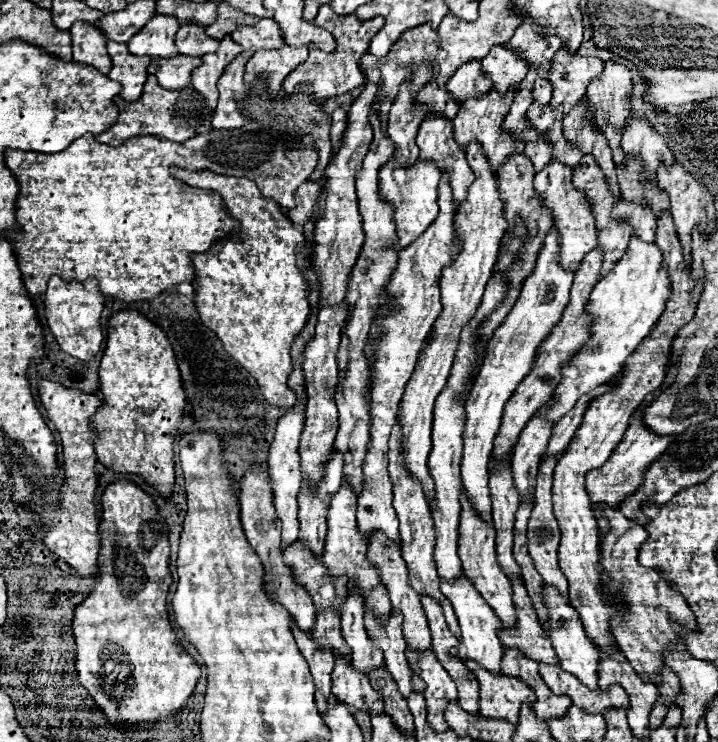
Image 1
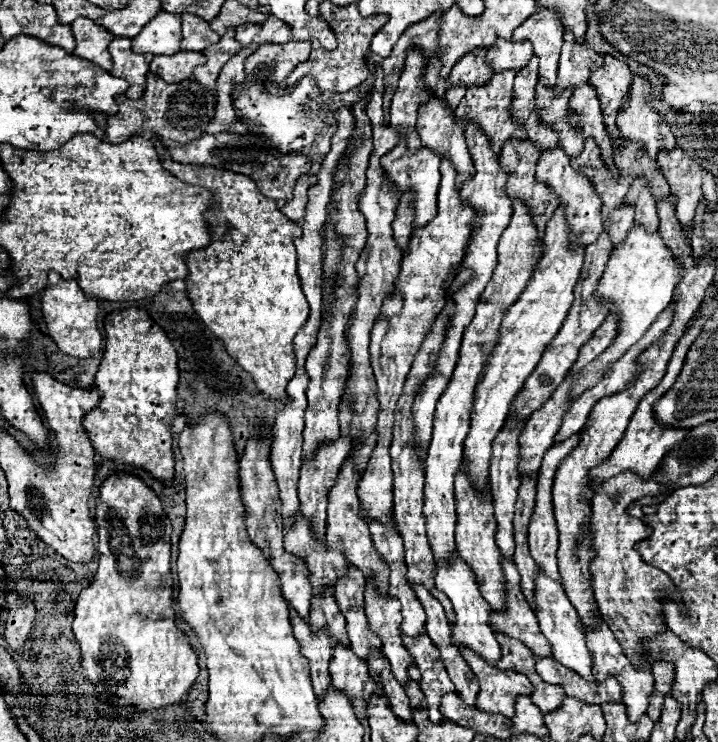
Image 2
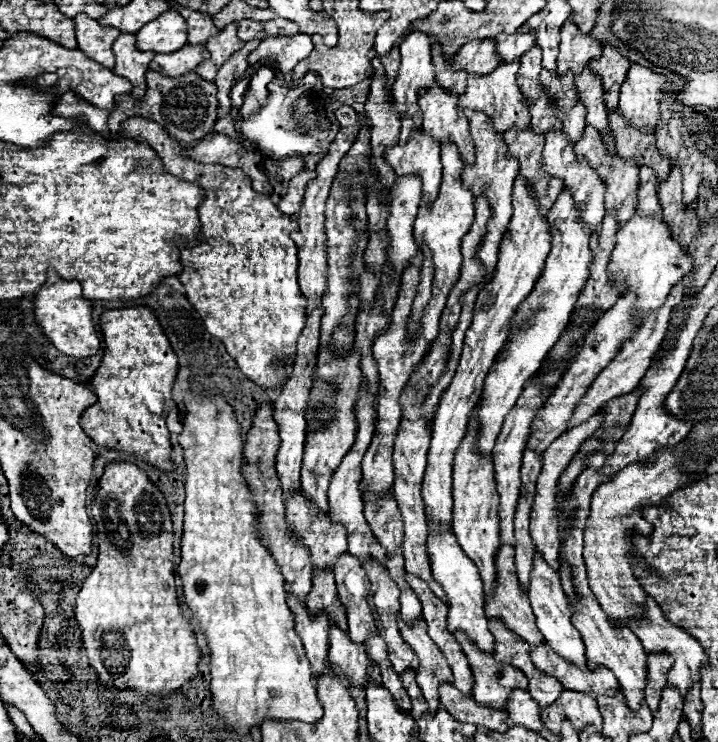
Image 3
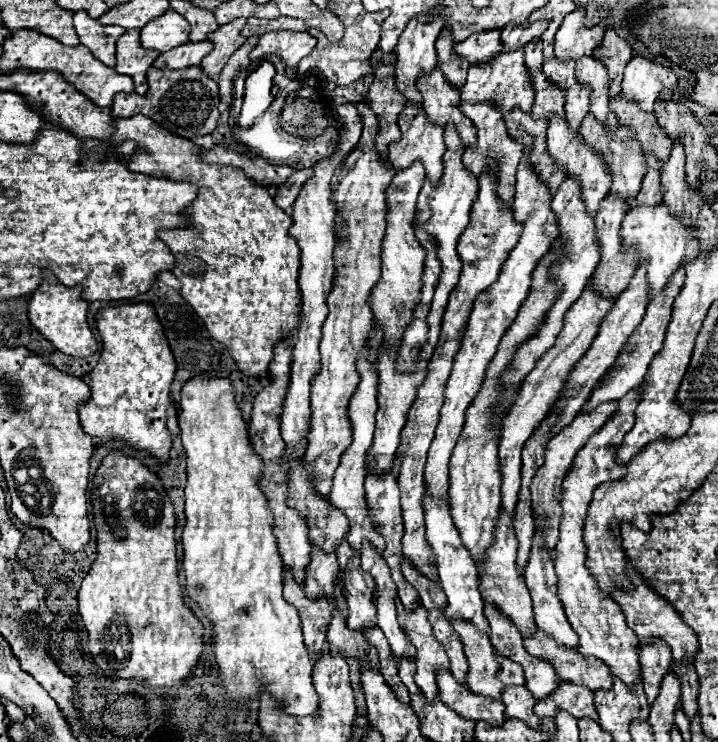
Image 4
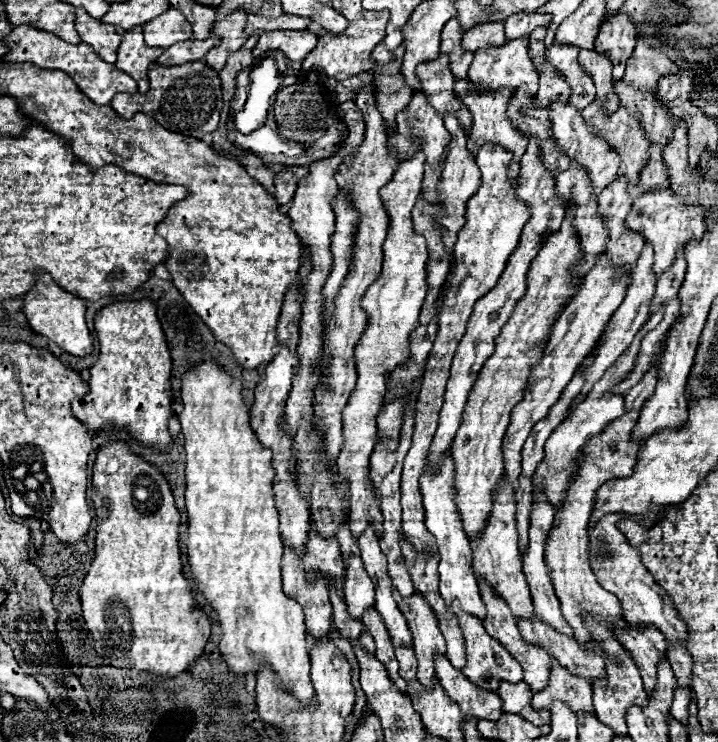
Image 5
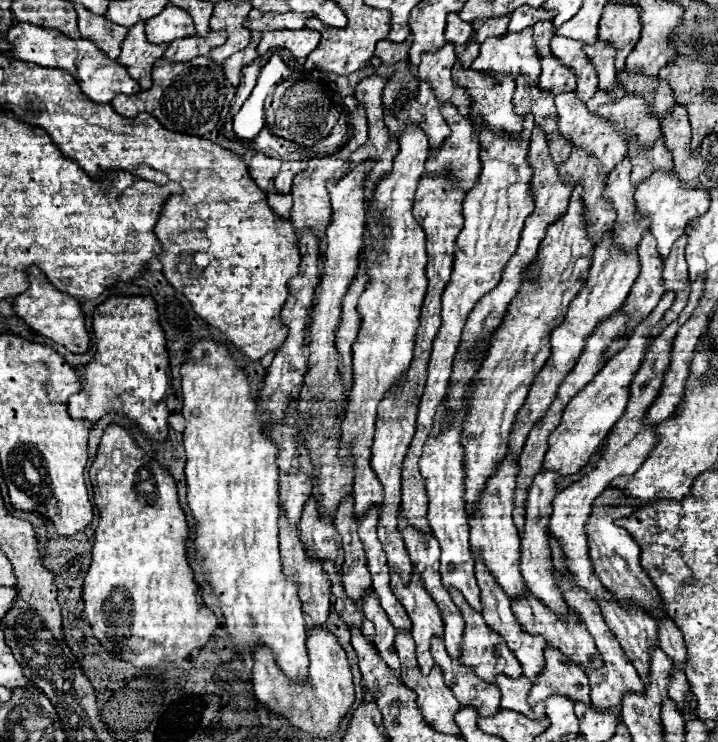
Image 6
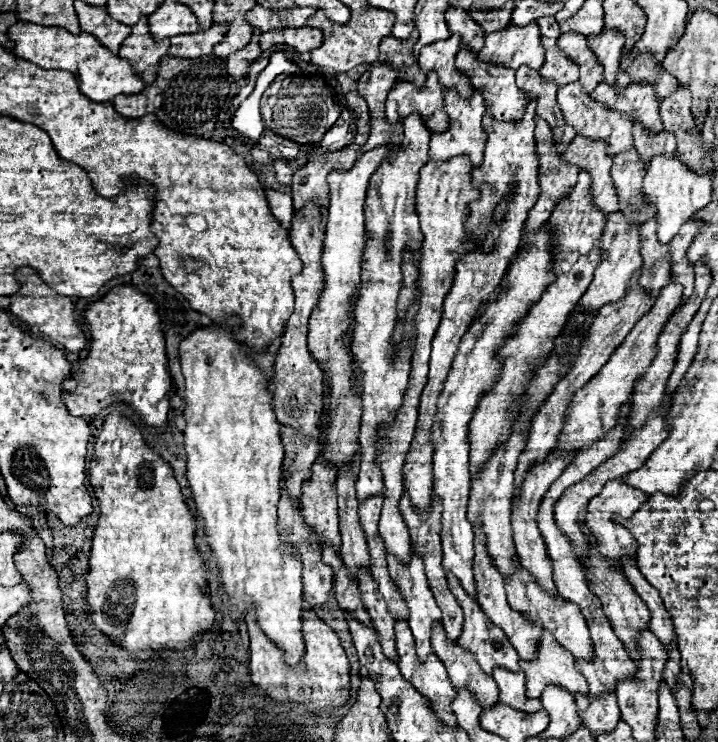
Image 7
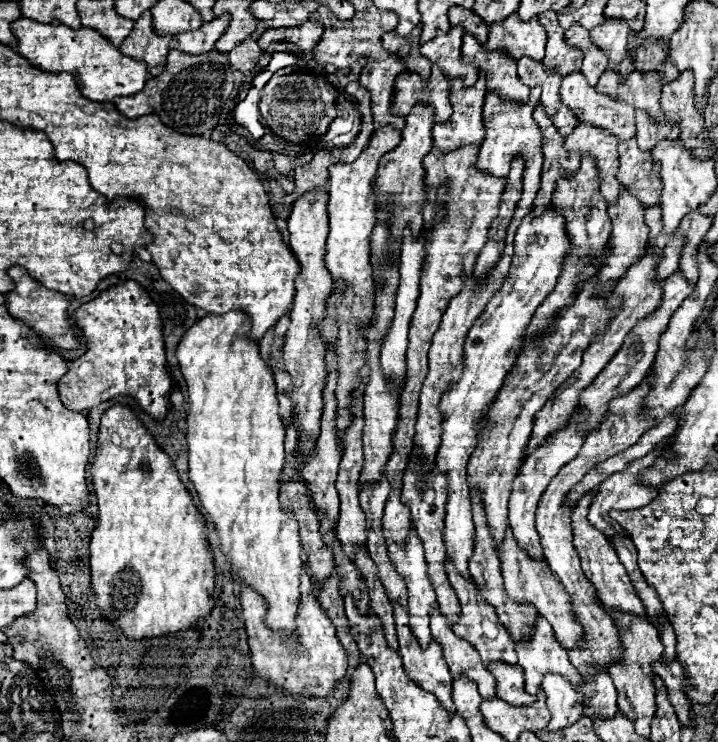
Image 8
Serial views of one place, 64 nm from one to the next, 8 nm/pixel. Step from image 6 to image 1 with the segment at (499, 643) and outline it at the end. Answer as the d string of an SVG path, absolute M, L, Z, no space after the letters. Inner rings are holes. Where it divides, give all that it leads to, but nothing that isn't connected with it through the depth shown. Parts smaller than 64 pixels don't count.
M466 660L466 666L474 672L480 682L480 714L488 718L504 718L512 724L518 722L518 710L524 702L530 706L536 702L532 690L520 682L520 678L512 678L506 674L488 674L478 662Z

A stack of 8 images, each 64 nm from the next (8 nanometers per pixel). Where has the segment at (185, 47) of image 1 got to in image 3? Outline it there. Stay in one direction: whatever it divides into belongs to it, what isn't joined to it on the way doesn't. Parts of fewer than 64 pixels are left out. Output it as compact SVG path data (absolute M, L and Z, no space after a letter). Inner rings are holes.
M180 6L178 12L188 22L188 44L204 44L210 36L218 34L210 14L200 14L198 10L188 10L184 6Z

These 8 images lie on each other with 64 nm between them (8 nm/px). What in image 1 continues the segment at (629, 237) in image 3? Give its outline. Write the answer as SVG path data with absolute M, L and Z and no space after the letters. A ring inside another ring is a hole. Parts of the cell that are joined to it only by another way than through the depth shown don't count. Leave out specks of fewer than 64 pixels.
M638 236L630 238L630 244L624 256L614 264L614 268L594 286L588 302L588 310L596 316L592 326L592 336L586 346L574 356L574 360L564 368L560 386L554 392L556 406L548 412L548 418L554 422L560 420L582 394L588 394L596 386L608 382L616 374L626 358L638 348L638 344L652 332L668 296L672 294L668 270L662 266L662 252L656 242L642 242ZM598 346L598 348L594 348Z

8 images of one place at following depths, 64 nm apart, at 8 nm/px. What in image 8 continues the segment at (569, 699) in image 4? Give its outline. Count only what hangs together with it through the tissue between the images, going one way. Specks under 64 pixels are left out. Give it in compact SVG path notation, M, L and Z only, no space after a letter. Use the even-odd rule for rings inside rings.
M536 616L536 622L534 622L534 628L532 628L532 634L524 640L524 642L518 642L518 664L524 668L524 678L526 678L526 692L528 694L536 694L538 692L538 686L542 684L542 678L548 674L548 672L556 672L556 674L562 674L566 676L574 686L582 684L582 676L578 674L578 670L570 664L568 660L568 652L558 644L554 632L552 632L552 626L546 622L544 616Z

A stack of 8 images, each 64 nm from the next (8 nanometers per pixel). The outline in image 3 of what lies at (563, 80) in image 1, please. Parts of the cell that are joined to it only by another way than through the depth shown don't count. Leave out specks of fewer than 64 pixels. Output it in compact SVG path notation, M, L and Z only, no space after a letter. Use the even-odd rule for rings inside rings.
M570 16L560 30L560 52L558 52L558 72L564 74L572 70L582 72L584 66L602 54L602 44L592 34L582 34Z

